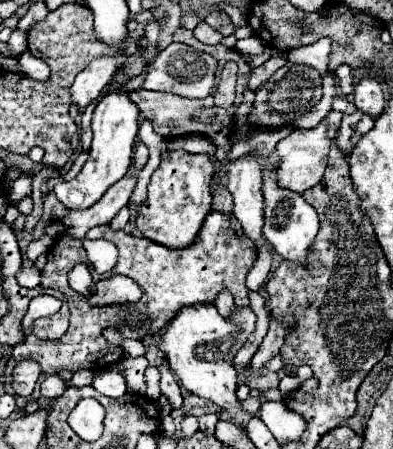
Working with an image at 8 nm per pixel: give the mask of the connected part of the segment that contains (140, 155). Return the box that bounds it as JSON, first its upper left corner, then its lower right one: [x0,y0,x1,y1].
[134,142,148,170]

